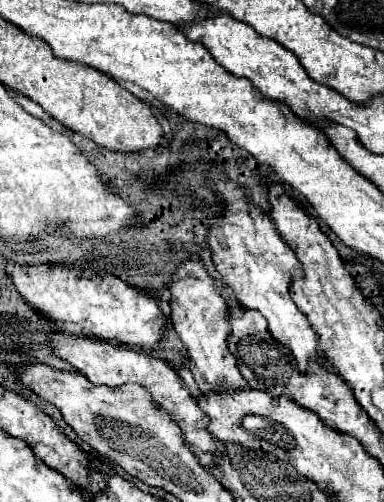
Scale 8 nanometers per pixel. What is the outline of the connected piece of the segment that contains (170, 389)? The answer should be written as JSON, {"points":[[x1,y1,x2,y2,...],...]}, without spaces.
{"points":[[55,333,53,335,53,347,55,347,57,355,63,355,63,359,73,363,73,367,79,369,95,385,121,387,125,383,137,383,137,385,145,387,151,393,153,403,157,403,159,409,169,413,179,423,179,427,183,427,185,441,193,449,199,449,203,453,213,453,213,455,223,455,225,453,223,451,225,443,215,439,207,429,209,427,209,417,193,401,193,397,189,395,189,391,181,383,175,369,171,369,163,359,155,359,155,357,137,353,133,349,113,345,109,341,93,341,93,339,87,339,87,337,81,337,81,335,77,337,77,335,67,335,67,333]]}

